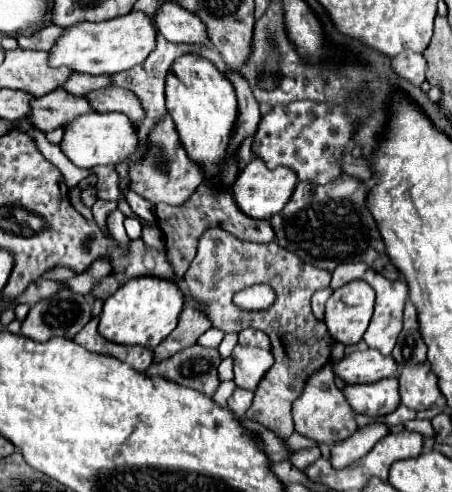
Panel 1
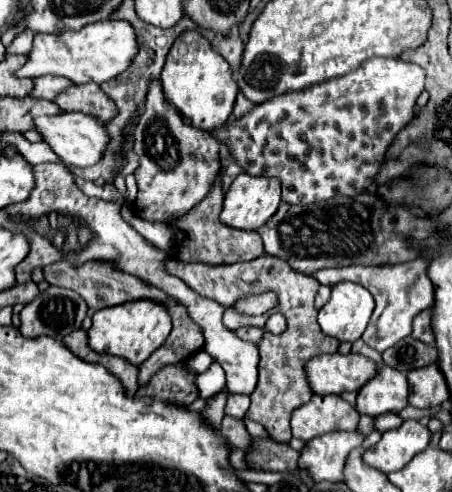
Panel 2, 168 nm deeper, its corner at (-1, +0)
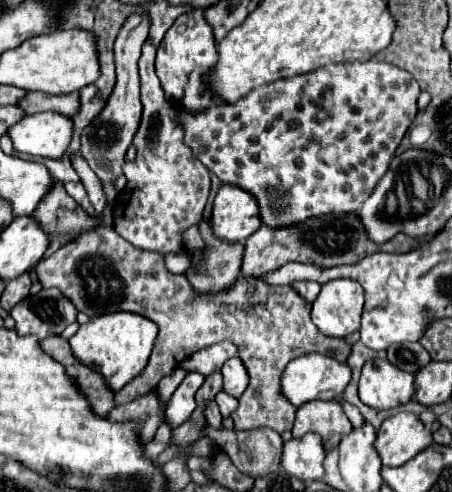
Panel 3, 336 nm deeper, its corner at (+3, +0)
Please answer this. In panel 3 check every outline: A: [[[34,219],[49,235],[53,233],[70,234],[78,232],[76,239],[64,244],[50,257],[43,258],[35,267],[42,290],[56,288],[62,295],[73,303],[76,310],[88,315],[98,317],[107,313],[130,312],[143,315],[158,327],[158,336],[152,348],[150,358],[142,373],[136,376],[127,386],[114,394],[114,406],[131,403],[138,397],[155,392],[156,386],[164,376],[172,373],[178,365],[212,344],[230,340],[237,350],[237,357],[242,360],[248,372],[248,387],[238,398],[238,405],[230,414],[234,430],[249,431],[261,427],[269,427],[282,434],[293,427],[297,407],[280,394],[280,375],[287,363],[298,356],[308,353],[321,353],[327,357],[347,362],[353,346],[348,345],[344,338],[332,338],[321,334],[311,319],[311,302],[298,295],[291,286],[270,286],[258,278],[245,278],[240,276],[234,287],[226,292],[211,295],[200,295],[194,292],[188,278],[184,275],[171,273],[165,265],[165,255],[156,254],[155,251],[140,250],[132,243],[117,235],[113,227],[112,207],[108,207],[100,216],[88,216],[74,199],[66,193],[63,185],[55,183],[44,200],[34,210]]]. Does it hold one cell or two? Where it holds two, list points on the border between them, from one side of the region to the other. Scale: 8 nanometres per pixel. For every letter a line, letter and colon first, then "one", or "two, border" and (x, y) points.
A: two, border (112, 224), (95, 226), (90, 230), (79, 233)

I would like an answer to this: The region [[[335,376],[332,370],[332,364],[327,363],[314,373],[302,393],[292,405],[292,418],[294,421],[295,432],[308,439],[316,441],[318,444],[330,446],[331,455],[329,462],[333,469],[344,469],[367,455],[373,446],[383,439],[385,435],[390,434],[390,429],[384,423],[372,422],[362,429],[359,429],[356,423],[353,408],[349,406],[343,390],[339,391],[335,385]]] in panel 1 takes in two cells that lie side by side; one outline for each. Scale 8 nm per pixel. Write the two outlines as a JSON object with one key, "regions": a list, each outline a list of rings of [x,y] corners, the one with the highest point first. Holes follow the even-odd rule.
{"regions":[[[[327,363],[314,373],[302,393],[292,405],[292,418],[294,421],[295,432],[308,439],[316,441],[318,444],[331,445],[335,441],[347,439],[357,431],[357,423],[353,408],[349,406],[343,390],[339,391],[335,385],[335,376],[332,364]]],[[[372,422],[341,441],[335,441],[330,445],[331,455],[329,462],[333,469],[344,469],[367,455],[373,446],[390,434],[389,427],[380,422]]]]}

